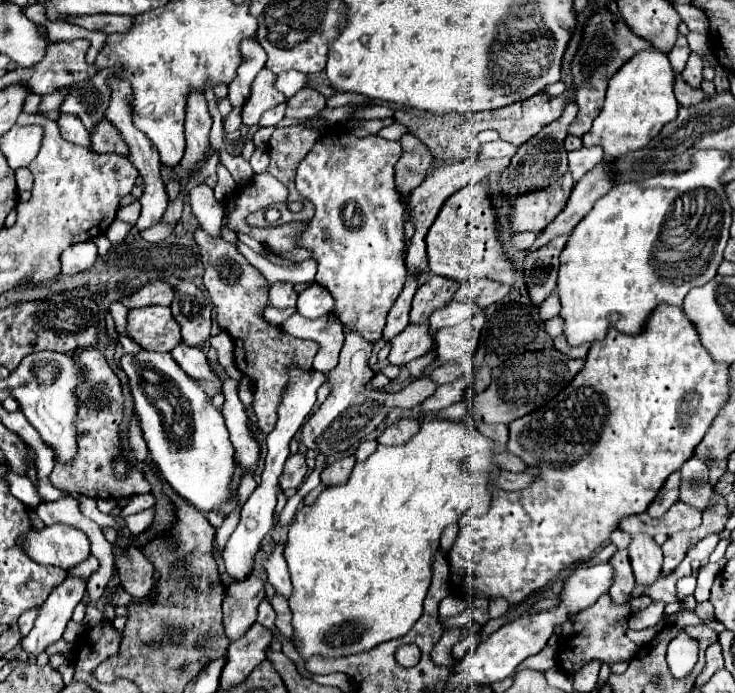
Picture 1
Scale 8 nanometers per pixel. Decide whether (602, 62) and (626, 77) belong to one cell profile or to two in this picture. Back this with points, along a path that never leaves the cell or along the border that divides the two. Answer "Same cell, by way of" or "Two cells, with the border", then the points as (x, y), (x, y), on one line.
Two cells, with the border (601, 108), (603, 107), (606, 91), (613, 74), (620, 70), (629, 60), (632, 60), (636, 55), (640, 55), (641, 52), (650, 49), (650, 47)

